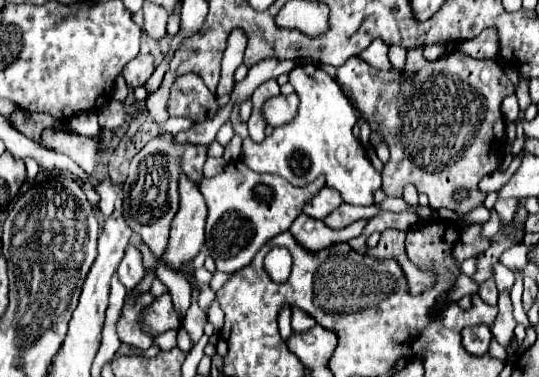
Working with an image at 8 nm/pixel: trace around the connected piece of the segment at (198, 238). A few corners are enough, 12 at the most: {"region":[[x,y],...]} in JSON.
{"region":[[180,175],[180,209],[168,251],[176,271],[204,245],[206,201],[198,183]]}

